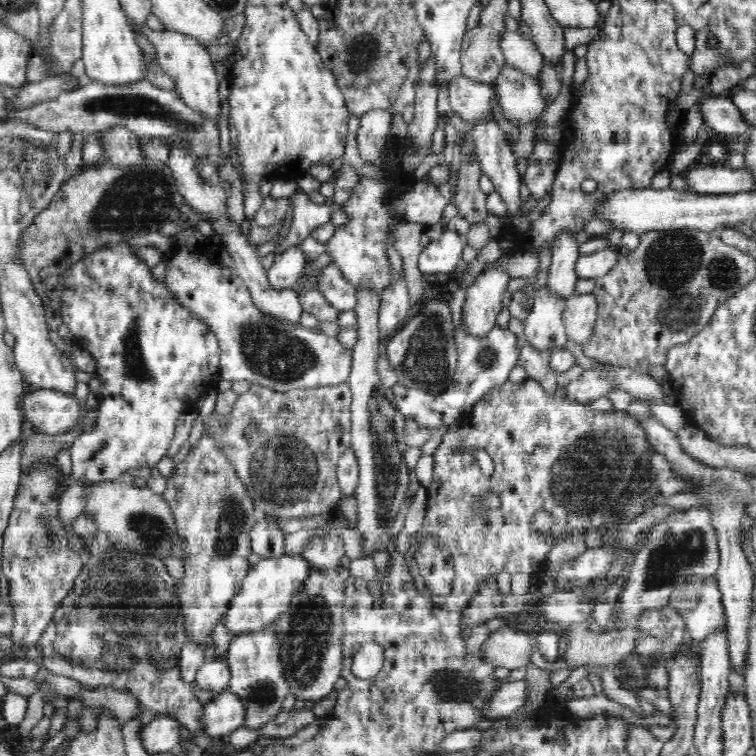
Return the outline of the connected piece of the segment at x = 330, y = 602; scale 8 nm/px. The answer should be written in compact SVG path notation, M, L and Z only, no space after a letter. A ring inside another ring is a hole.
M313 569L307 575L302 591L293 596L288 609L271 624L271 628L275 630L277 652L279 660L282 661L286 684L299 701L320 701L334 691L336 681L344 676L344 646L342 641L345 635L343 615L346 600L345 590L346 581L340 577L337 569Z

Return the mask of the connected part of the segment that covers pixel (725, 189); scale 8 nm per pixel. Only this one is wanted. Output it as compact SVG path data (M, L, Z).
M726 163L691 169L683 177L690 192L702 194L749 192L753 185L753 178L746 169L734 170Z

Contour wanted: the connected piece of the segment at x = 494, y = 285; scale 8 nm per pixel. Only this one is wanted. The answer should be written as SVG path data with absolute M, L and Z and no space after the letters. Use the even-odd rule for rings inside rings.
M500 266L486 267L466 293L462 308L463 332L474 338L486 338L496 326L502 299L511 277Z

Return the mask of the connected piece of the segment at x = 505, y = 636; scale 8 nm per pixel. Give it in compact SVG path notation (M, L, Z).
M512 625L498 629L482 644L480 653L488 663L510 671L526 667L538 646L535 633L516 630Z

